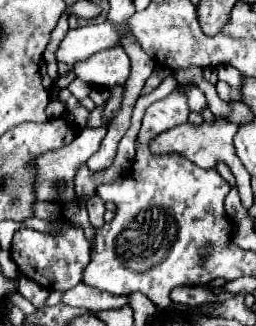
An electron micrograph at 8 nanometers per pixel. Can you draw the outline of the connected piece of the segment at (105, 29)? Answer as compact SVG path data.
M107 20L101 24L89 24L89 26L77 28L77 30L69 30L55 52L57 62L65 62L71 70L69 78L59 80L59 88L67 88L67 84L75 80L75 74L73 74L75 62L85 60L99 50L117 46L119 38L121 38L121 30L111 26Z

